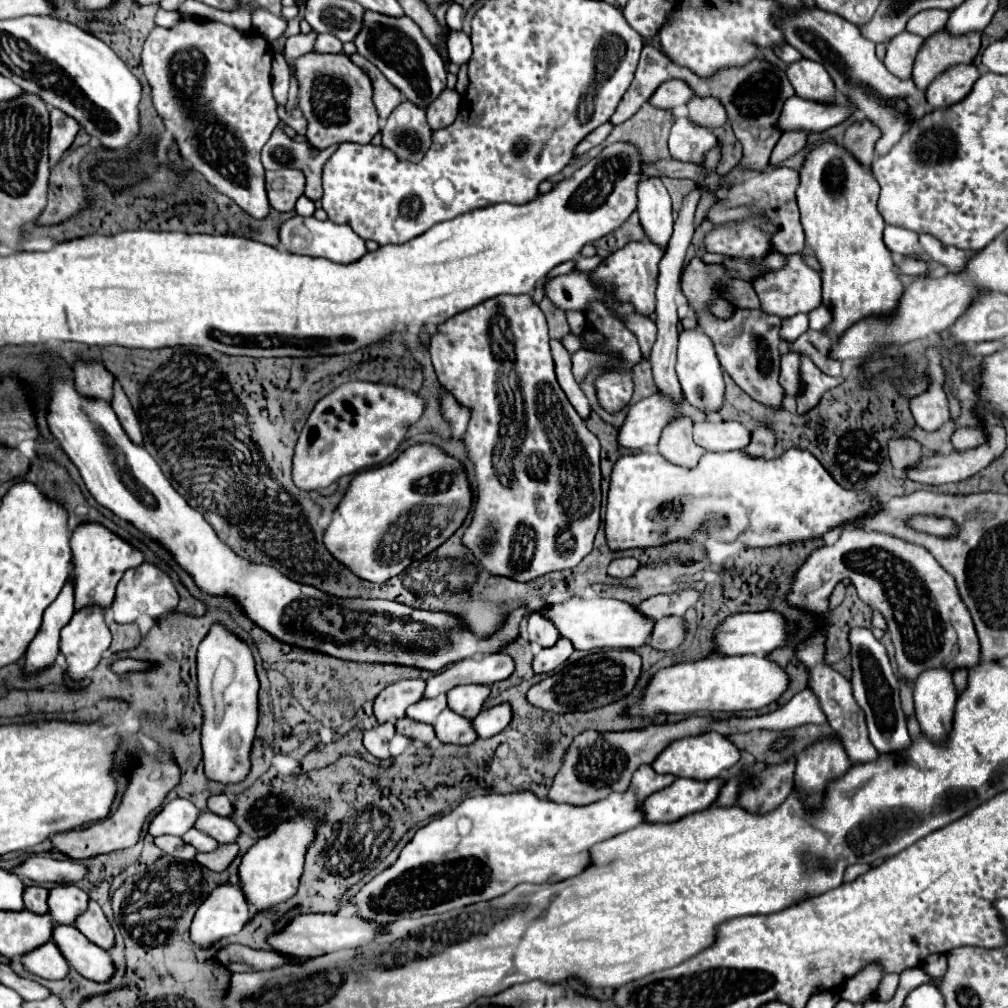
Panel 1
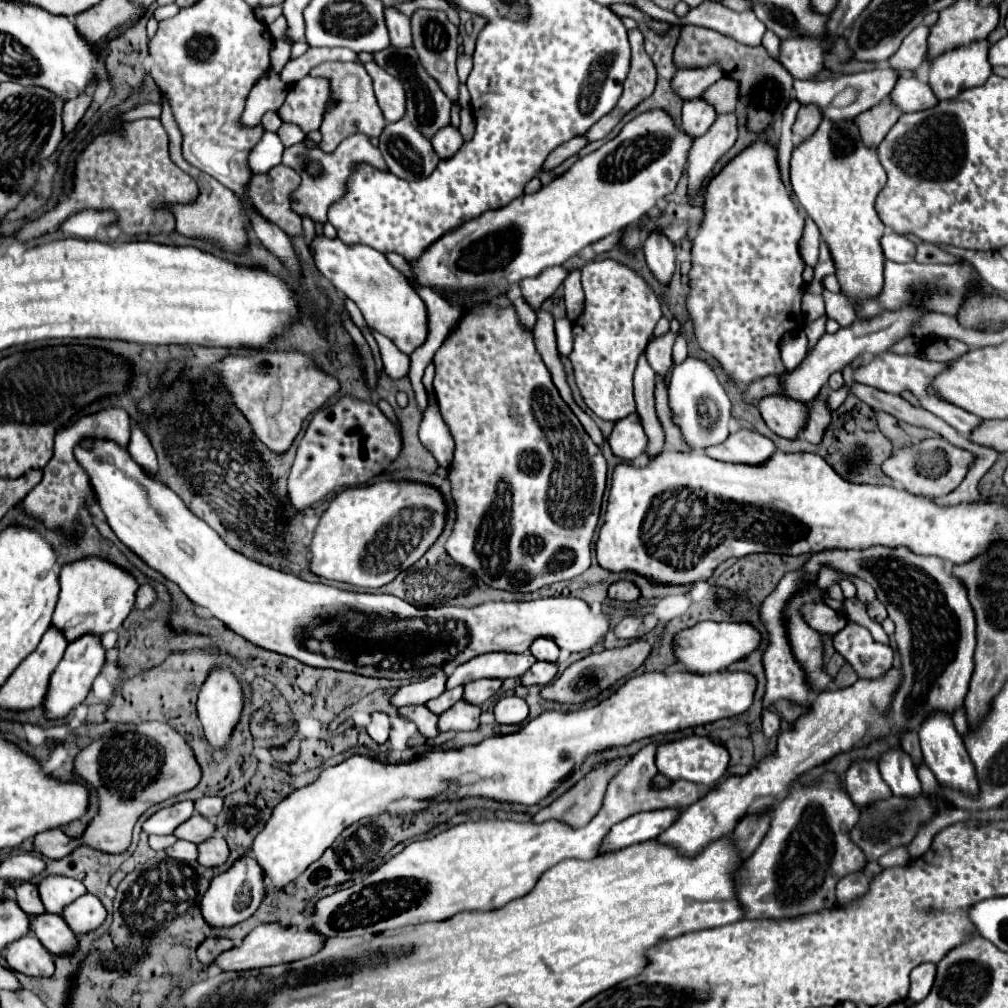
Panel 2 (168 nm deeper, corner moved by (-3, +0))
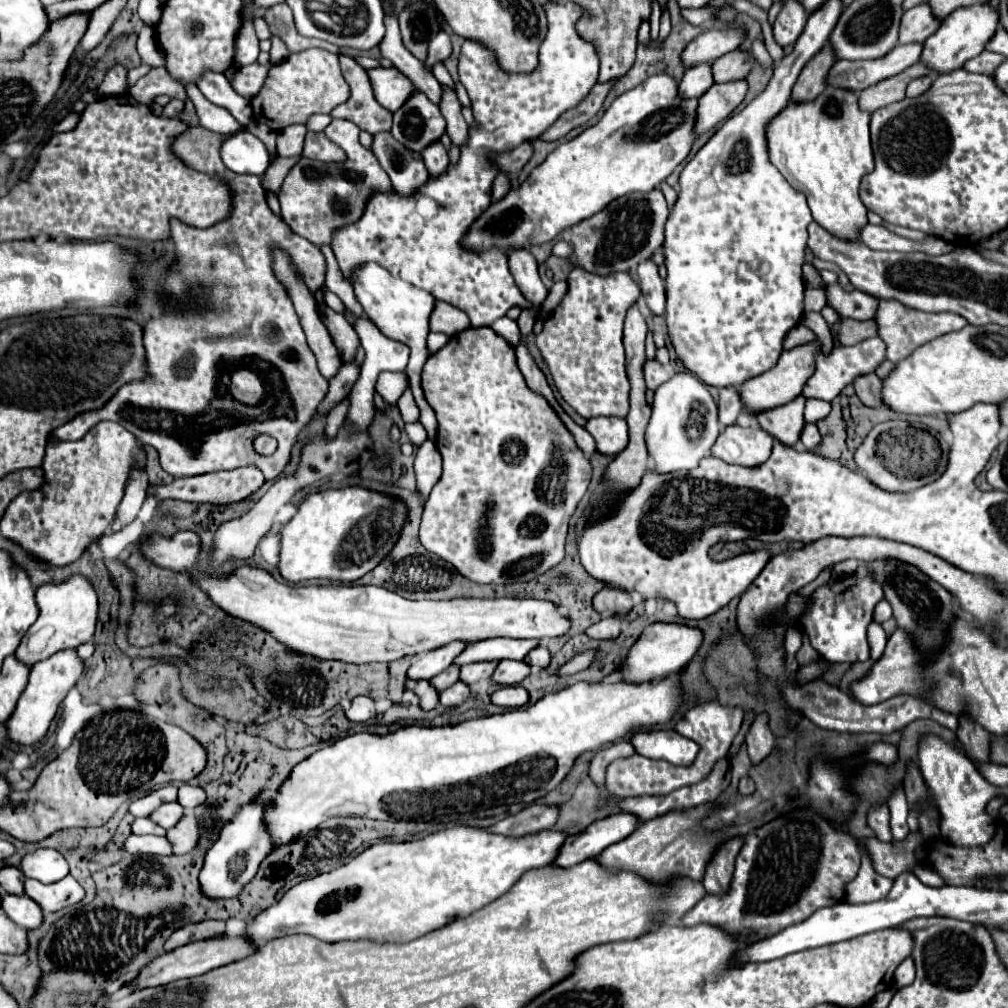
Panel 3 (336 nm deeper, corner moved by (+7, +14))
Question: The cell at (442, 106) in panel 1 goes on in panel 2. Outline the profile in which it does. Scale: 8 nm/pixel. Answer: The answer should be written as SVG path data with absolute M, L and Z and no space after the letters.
M445 126L435 134L435 140L431 142L439 160L447 160L451 156L455 156L455 152L463 146L463 138L459 134L459 130L455 130L453 126Z

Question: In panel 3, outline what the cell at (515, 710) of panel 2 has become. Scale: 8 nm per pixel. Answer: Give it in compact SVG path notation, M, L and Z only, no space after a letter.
M501 686L491 694L491 702L495 706L505 706L505 708L521 708L529 702L529 694L521 686Z

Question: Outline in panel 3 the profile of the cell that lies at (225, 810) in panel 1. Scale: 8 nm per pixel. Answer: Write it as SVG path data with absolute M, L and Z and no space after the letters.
M183 784L181 788L179 788L179 802L181 802L181 806L185 806L185 808L195 808L195 806L199 806L199 804L203 804L205 802L205 790L201 788L201 786L189 786L189 784Z

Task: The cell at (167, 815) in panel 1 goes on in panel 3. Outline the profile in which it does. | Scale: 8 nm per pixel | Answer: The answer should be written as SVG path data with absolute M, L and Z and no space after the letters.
M165 786L165 788L159 788L159 790L139 798L139 800L135 800L129 806L129 812L133 816L149 816L155 808L159 808L165 802L173 802L173 800L177 800L177 788L175 786Z

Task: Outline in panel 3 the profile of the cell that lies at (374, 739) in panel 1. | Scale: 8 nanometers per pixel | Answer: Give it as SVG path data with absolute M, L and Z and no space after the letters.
M357 696L351 704L351 708L347 710L347 718L351 722L369 722L377 718L377 710L375 710L375 702L367 696Z

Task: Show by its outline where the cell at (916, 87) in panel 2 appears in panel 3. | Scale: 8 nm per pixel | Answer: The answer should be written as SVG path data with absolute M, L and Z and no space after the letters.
M931 76L915 78L915 80L909 82L909 86L907 86L907 96L921 96L925 90L929 90L931 84L933 84L933 78L931 78Z

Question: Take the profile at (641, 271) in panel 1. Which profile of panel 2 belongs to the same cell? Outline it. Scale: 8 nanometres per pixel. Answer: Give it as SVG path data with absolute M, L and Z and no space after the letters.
M593 260L581 272L583 292L585 292L585 308L581 316L573 322L573 350L567 356L573 364L575 384L581 392L583 402L603 420L617 422L635 412L633 400L633 370L647 348L647 340L653 334L655 324L661 318L661 304L651 290L651 286L633 270L625 268L615 260Z

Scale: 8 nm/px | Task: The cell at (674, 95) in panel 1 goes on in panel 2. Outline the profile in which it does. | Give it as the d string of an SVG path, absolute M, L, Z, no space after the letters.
M709 64L707 68L683 68L673 78L673 90L683 100L693 100L703 96L703 92L719 78L723 78L719 64Z

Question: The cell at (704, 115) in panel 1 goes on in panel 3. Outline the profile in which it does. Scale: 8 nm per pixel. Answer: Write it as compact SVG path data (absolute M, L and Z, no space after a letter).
M733 50L713 62L713 80L715 84L725 84L725 82L735 82L747 76L747 72L753 66L753 56L741 54L741 50Z

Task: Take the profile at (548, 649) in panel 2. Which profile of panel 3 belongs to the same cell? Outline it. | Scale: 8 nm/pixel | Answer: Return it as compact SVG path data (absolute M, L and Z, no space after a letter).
M545 644L535 646L535 648L525 656L525 662L529 662L531 666L541 666L541 668L545 668L545 666L549 664L549 660L551 660L551 656L549 656L549 650L547 650Z

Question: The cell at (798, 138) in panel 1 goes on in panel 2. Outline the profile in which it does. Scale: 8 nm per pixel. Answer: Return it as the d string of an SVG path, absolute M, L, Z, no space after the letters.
M799 108L797 112L797 120L793 124L793 134L797 134L801 140L809 138L815 128L819 126L819 122L823 120L823 114L819 114L819 108Z

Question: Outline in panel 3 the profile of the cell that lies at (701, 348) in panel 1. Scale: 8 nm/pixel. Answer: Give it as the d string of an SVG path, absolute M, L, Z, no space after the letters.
M689 370L675 372L669 382L663 382L655 390L653 414L647 426L647 448L657 472L693 470L703 456L709 456L709 448L721 432L717 420L717 404L709 388Z

